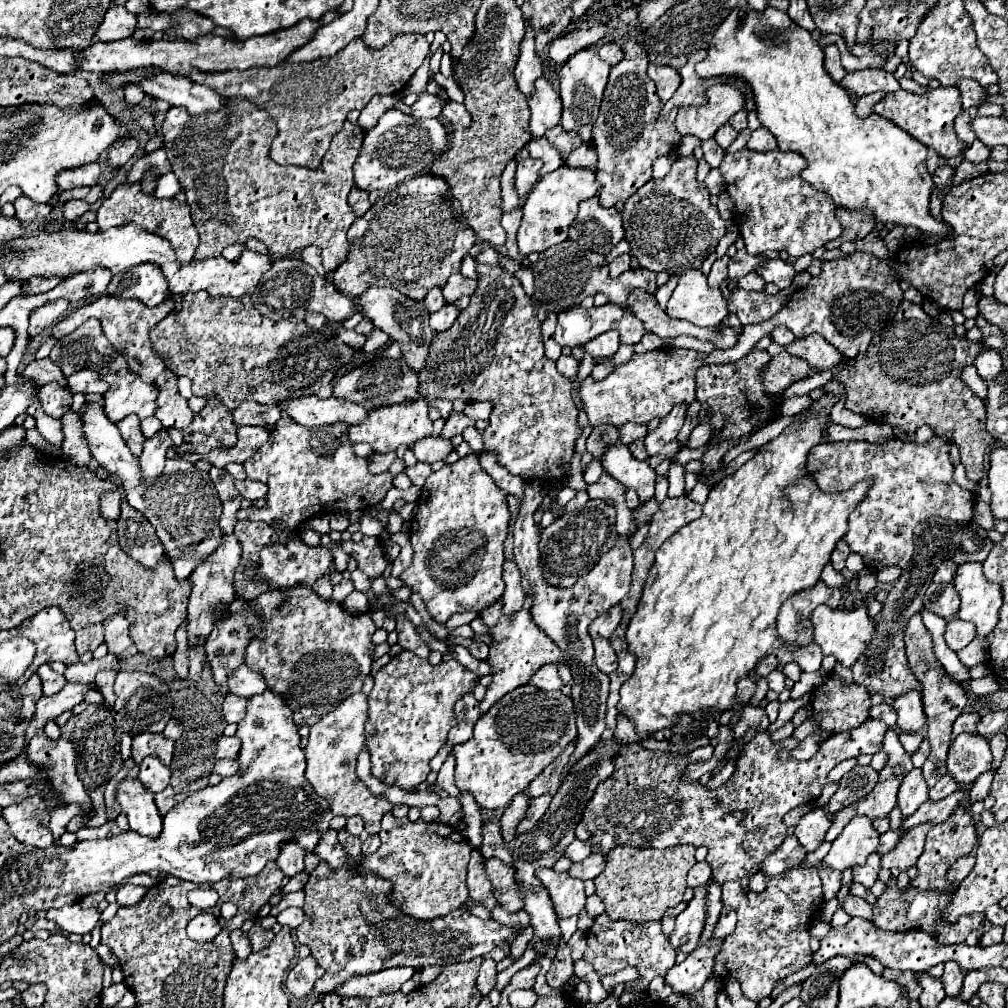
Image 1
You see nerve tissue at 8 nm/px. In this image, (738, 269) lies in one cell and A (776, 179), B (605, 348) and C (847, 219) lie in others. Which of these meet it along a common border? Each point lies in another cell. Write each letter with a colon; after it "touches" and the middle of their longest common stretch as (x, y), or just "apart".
A: touches (753, 254)
B: apart
C: apart

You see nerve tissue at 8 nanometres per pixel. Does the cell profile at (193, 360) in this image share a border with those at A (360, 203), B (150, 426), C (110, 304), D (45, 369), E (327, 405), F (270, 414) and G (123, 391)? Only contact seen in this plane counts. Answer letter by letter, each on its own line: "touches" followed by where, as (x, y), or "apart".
A: apart
B: apart
C: touches (152, 342)
D: apart
E: touches (296, 397)
F: touches (255, 402)
G: apart

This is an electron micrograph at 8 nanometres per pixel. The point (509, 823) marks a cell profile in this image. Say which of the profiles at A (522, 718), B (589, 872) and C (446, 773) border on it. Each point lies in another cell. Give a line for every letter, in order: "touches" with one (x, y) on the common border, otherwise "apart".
A: touches (513, 797)
B: apart
C: apart

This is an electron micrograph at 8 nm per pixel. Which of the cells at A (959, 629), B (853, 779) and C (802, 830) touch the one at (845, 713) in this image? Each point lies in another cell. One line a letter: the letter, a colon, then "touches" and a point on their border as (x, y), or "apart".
A: apart
B: apart
C: apart

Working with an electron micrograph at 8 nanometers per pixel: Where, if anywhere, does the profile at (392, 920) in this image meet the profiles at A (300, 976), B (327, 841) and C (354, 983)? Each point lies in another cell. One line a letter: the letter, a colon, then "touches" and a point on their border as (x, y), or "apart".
A: touches (320, 966)
B: touches (331, 868)
C: touches (373, 973)

